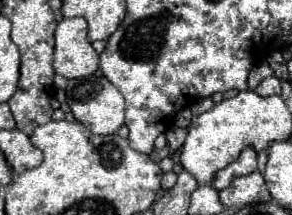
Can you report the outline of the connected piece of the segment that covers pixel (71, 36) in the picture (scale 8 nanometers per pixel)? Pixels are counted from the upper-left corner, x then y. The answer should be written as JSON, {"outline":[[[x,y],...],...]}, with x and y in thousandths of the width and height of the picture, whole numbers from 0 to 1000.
{"outline":[[[219,84],[192,130],[185,326],[226,363],[288,363],[336,316],[336,242],[301,186],[288,84]]]}

